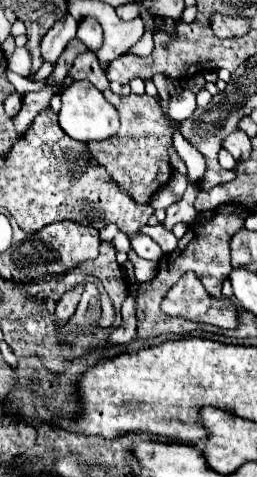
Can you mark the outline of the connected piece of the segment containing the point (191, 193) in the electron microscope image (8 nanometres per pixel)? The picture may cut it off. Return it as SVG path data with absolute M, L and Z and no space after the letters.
M188 182L188 188L184 192L184 196L170 208L166 208L166 220L162 222L162 226L166 230L172 230L174 224L182 222L182 224L192 224L192 220L196 220L198 212L194 208L194 200L198 196L200 188L196 186L196 182Z

